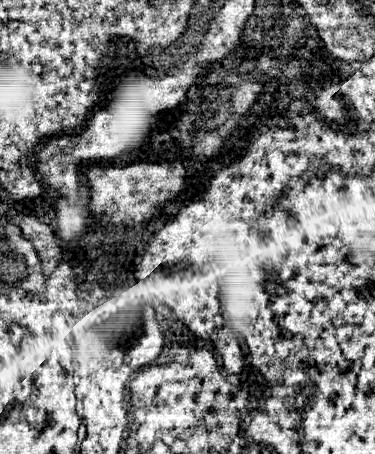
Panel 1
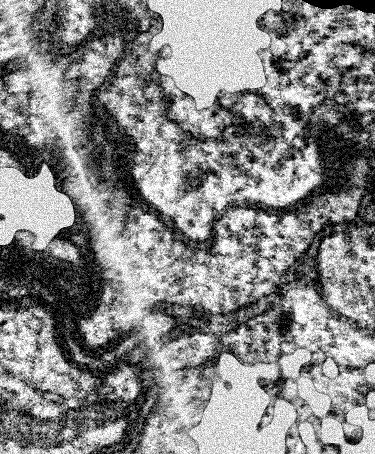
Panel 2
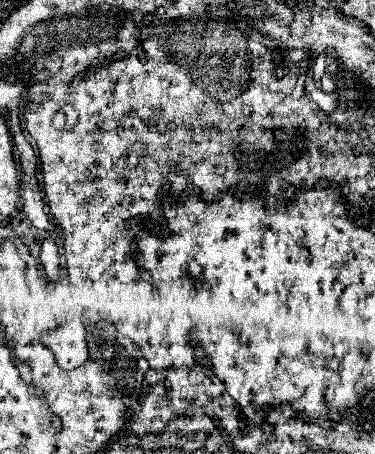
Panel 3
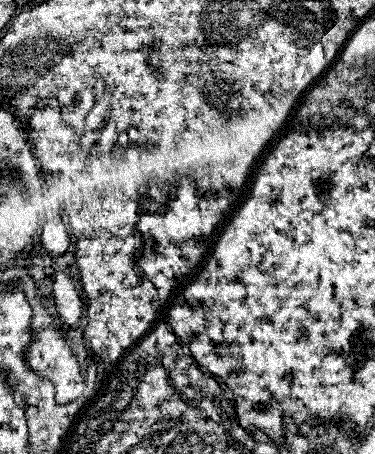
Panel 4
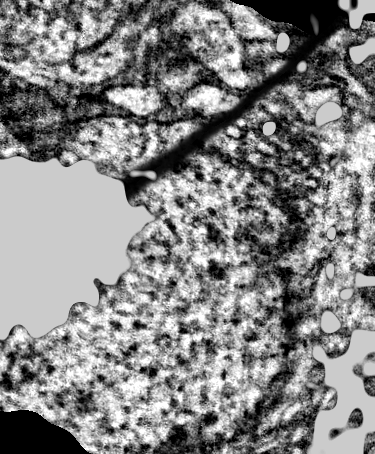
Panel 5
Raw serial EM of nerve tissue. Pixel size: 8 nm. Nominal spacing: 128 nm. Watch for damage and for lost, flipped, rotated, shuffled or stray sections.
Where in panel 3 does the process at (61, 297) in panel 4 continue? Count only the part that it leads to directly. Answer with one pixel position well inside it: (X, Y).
(49, 258)

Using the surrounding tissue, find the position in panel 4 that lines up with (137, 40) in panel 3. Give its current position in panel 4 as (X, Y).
(140, 60)

